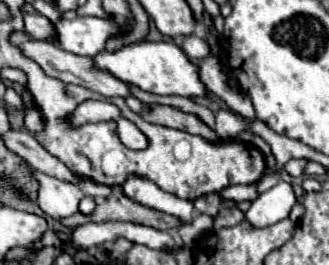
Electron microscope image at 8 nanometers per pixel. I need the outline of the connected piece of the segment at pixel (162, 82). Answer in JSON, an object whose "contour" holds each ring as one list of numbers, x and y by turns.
{"contour":[[161,41,161,43,135,43,127,45,115,53,101,51,95,57,95,65,101,69,111,71,121,81,133,83,141,87,143,91,155,93,155,95,181,95,181,97,207,97,211,91,201,83,197,63,185,55,185,51,175,45,173,41]]}

